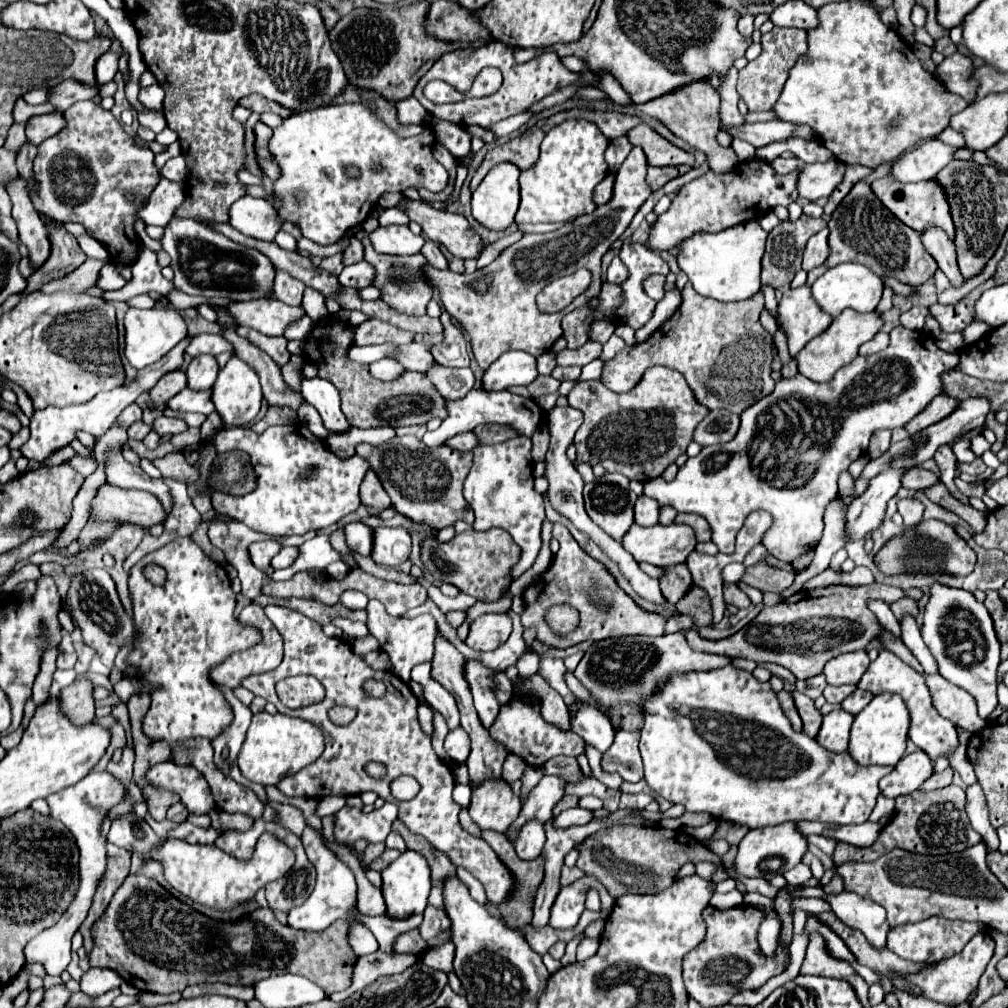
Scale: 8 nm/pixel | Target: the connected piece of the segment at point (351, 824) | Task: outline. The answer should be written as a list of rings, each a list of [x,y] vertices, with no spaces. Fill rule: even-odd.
[[[385,802],[383,808],[375,808],[365,814],[361,808],[343,806],[333,814],[333,834],[339,844],[355,844],[357,840],[383,842],[391,832],[391,824],[397,818],[397,806]]]

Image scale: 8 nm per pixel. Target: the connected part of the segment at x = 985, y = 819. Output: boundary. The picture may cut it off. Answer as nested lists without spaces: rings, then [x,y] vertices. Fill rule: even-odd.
[[[975,782],[967,788],[967,804],[965,810],[969,814],[971,826],[981,834],[983,844],[987,846],[987,852],[993,852],[999,848],[999,838],[997,832],[993,830],[993,826],[989,824],[989,812],[987,812],[987,804],[985,804],[985,796],[981,790],[981,784]]]

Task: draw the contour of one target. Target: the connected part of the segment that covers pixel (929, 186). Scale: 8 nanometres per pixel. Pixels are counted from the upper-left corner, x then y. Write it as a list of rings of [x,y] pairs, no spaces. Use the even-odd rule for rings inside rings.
[[[881,178],[881,180],[871,182],[871,190],[909,228],[913,228],[917,232],[923,232],[929,224],[935,224],[935,226],[943,228],[951,238],[955,236],[955,228],[953,228],[953,220],[951,220],[951,214],[949,214],[949,206],[947,206],[945,194],[939,188],[939,184],[935,184],[933,180],[917,182],[917,184],[897,184],[895,180]]]

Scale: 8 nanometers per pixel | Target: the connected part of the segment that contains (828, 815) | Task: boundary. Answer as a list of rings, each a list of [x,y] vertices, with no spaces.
[[[731,664],[717,668],[717,670],[707,670],[707,672],[689,672],[685,676],[673,676],[665,686],[661,686],[655,694],[647,698],[647,704],[643,704],[645,710],[645,726],[641,730],[641,756],[645,764],[645,782],[649,784],[651,790],[655,790],[659,796],[669,800],[671,804],[683,804],[689,812],[709,812],[715,816],[715,820],[723,822],[735,822],[735,824],[745,824],[749,828],[761,828],[761,826],[775,826],[783,824],[787,820],[817,820],[817,822],[829,822],[829,824],[861,824],[869,818],[875,800],[879,796],[879,780],[889,774],[893,768],[887,766],[859,766],[851,760],[847,752],[841,754],[831,754],[823,750],[813,738],[807,738],[803,732],[795,732],[787,720],[787,716],[781,712],[777,694],[771,690],[769,682],[761,684],[757,682],[751,672],[743,672],[733,668]]]

